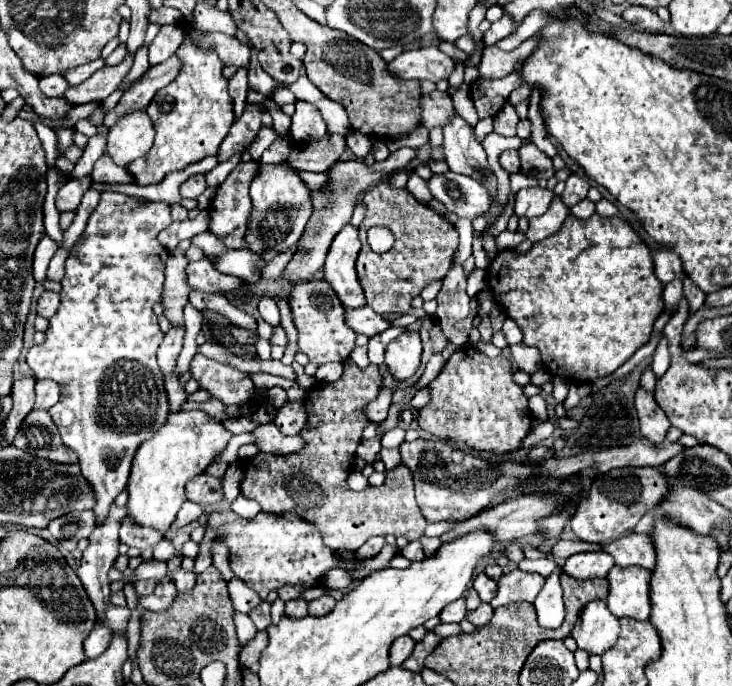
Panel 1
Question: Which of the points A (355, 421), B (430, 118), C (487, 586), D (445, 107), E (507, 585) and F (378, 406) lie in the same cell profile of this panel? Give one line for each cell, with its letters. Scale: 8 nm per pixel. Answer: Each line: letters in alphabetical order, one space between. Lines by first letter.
A
B D
C
E
F

